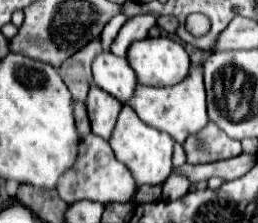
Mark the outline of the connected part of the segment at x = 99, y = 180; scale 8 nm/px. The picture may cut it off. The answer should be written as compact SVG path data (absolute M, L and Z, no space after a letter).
M89 134L81 140L77 164L73 168L69 168L69 172L65 172L65 176L61 176L61 180L57 182L57 192L67 204L73 204L77 200L93 200L93 202L101 202L101 204L129 202L135 188L137 188L137 184L135 184L133 176L129 174L125 164L121 164L115 158L113 150L109 148L109 142L101 140L95 134Z

